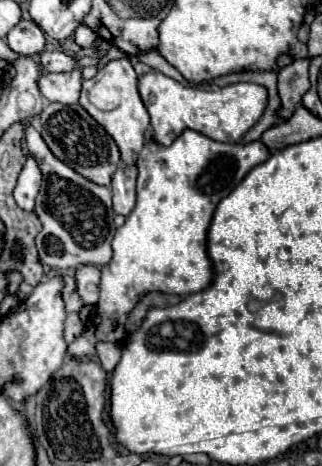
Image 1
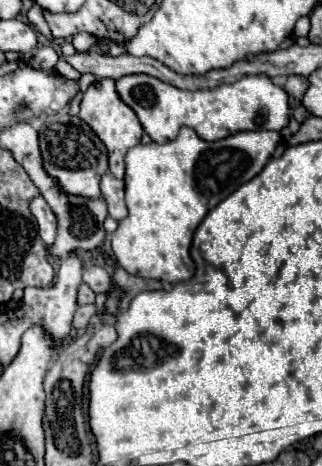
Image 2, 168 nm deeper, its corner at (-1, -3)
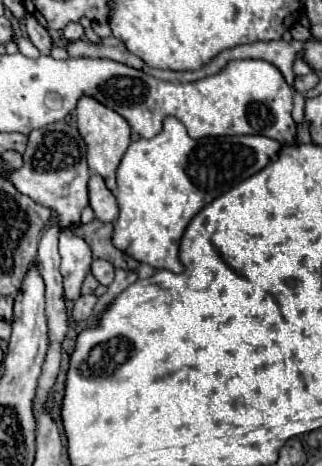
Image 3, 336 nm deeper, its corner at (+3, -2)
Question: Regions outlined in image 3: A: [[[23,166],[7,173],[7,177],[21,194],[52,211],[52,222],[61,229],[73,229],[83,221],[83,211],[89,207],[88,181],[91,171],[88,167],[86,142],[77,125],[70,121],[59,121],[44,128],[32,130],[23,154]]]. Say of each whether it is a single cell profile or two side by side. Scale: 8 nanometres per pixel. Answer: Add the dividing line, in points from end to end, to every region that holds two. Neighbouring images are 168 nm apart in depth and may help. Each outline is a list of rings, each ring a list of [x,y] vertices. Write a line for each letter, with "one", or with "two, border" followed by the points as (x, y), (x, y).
A: one

